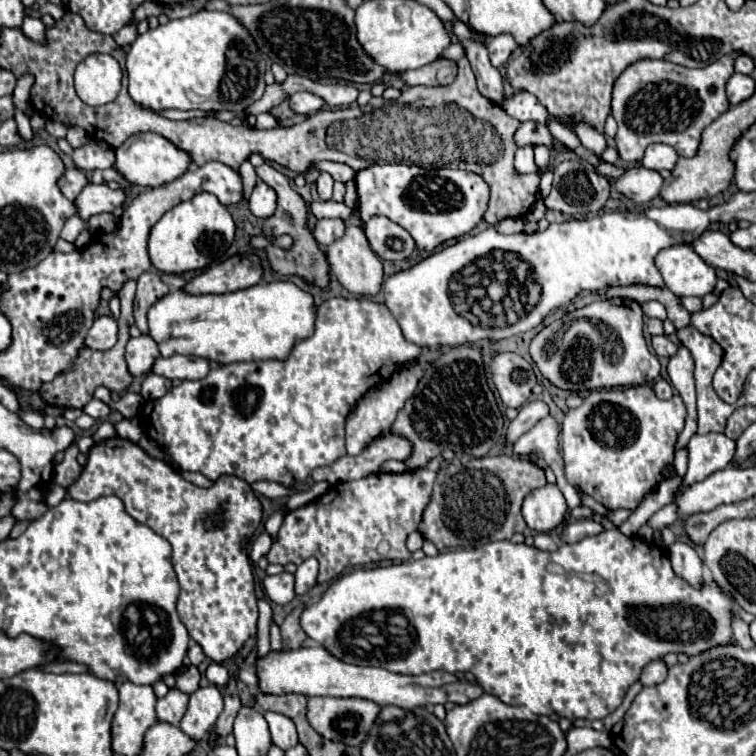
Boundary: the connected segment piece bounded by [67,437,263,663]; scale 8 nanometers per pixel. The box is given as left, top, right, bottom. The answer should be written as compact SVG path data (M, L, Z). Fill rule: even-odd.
M113 437L91 447L91 457L87 455L81 477L67 489L67 493L75 501L93 501L105 495L117 495L133 519L151 527L157 535L165 537L171 543L171 559L181 587L177 611L189 635L203 647L209 659L217 663L227 661L249 637L257 633L257 597L251 563L247 553L235 553L235 543L243 543L257 531L261 525L263 509L255 491L243 479L235 475L221 475L209 489L203 489L185 481L165 461L149 457L137 443Z

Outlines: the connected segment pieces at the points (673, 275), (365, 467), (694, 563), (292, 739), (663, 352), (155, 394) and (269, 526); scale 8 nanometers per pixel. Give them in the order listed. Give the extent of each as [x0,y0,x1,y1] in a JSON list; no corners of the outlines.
[[655,245,717,297],[313,433,411,485],[669,541,703,587],[265,713,299,751],[651,335,677,357],[141,373,171,399],[265,511,285,541]]

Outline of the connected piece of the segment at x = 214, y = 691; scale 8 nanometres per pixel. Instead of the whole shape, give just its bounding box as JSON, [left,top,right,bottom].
[179,685,223,741]

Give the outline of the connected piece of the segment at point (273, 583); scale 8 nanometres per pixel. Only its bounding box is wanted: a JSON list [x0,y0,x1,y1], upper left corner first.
[263,571,295,605]

